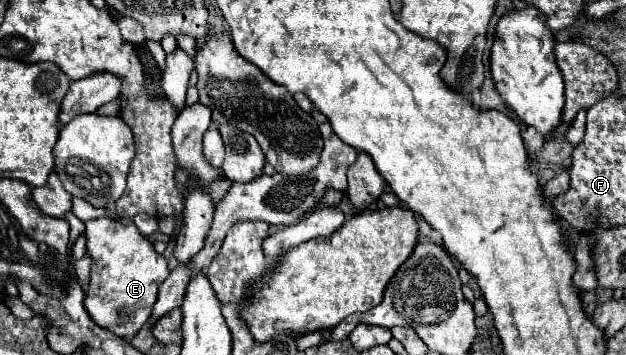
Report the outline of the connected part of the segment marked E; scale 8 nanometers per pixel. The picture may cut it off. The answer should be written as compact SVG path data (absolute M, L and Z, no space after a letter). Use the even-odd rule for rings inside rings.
M109 216L87 220L85 234L93 266L83 304L101 328L117 334L119 338L131 338L151 316L151 308L157 300L157 288L169 274L167 260L153 250L153 244L135 228L133 222Z

